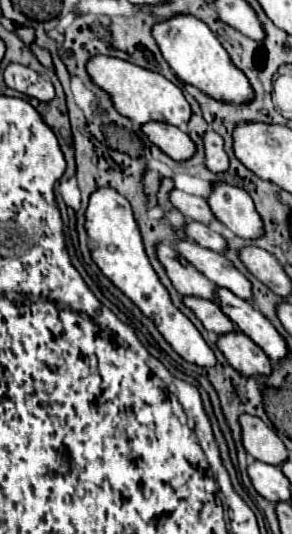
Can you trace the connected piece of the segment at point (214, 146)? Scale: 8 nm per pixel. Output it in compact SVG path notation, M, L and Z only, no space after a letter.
M209 127L203 141L205 141L205 165L213 173L225 173L229 169L229 155L223 149L223 137Z

